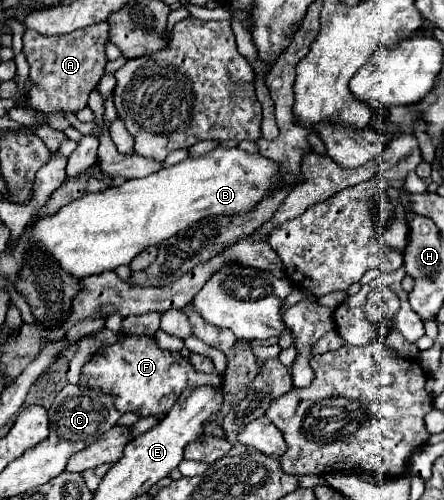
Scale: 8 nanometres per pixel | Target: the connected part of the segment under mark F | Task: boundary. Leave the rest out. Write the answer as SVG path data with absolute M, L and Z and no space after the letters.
M133 334L105 348L101 354L91 356L91 360L81 370L79 386L99 388L105 394L113 396L115 408L121 414L135 412L137 416L153 416L163 420L185 388L199 388L199 386L221 388L223 386L221 382L223 378L217 372L209 374L197 372L189 362L189 358L181 356L181 352L161 350L155 338Z

